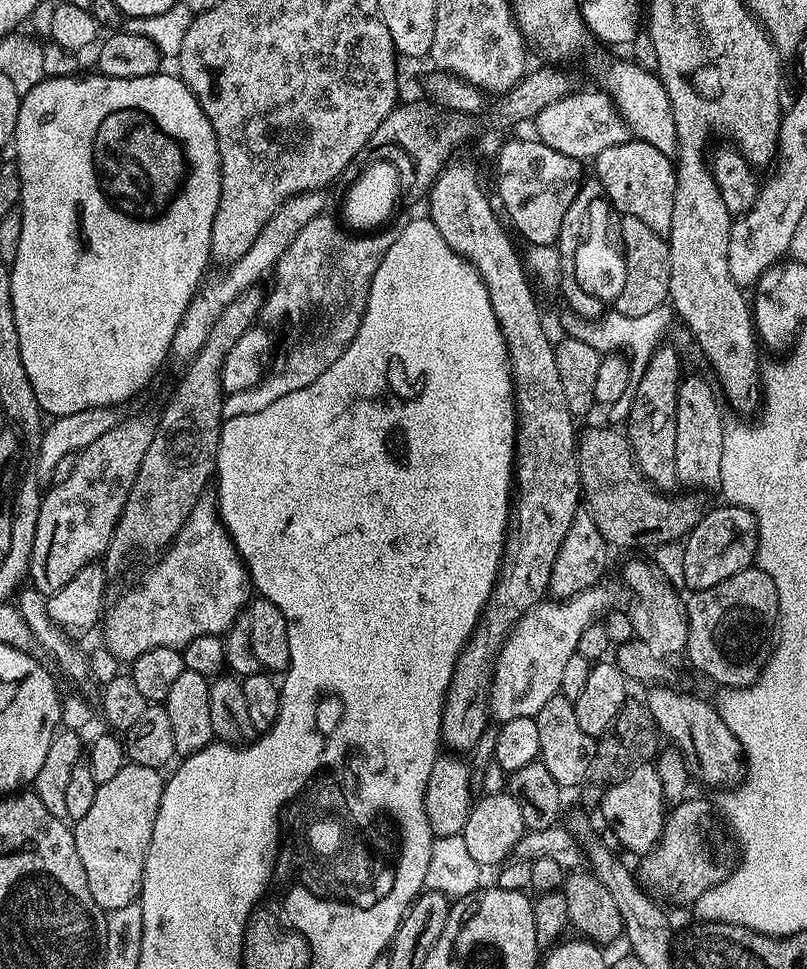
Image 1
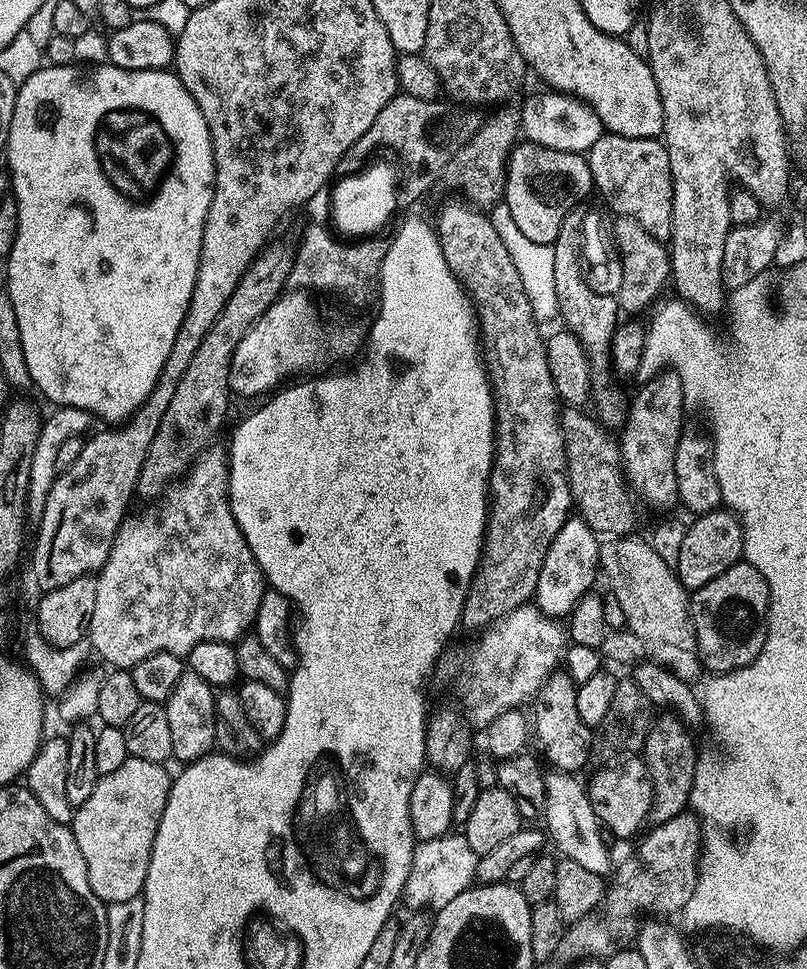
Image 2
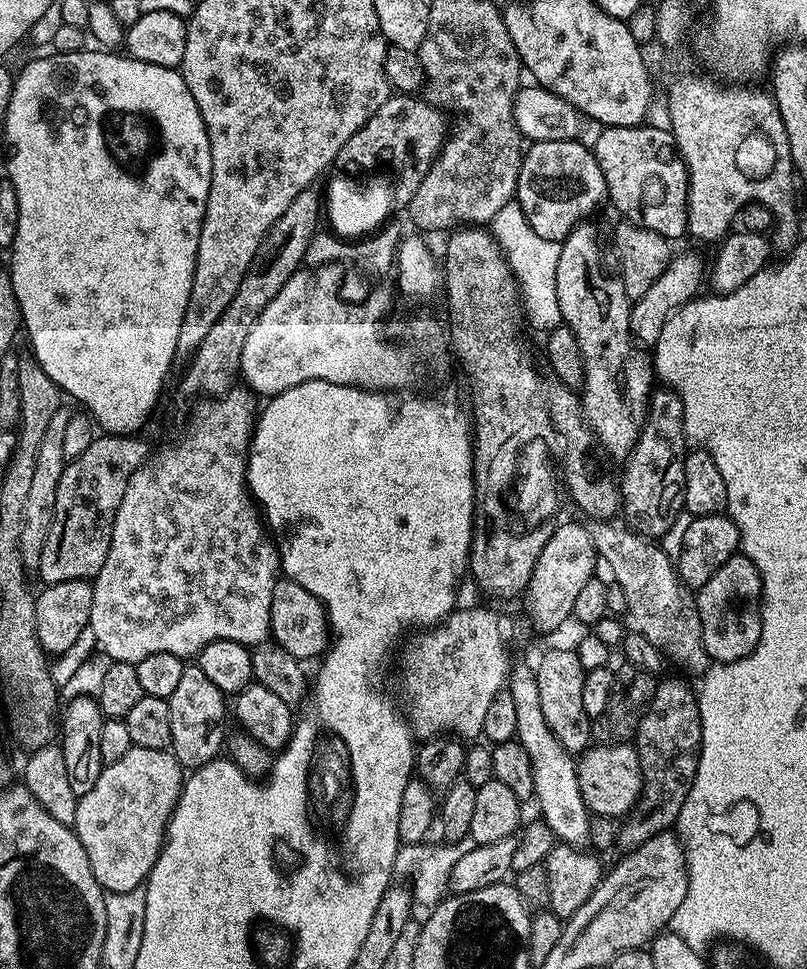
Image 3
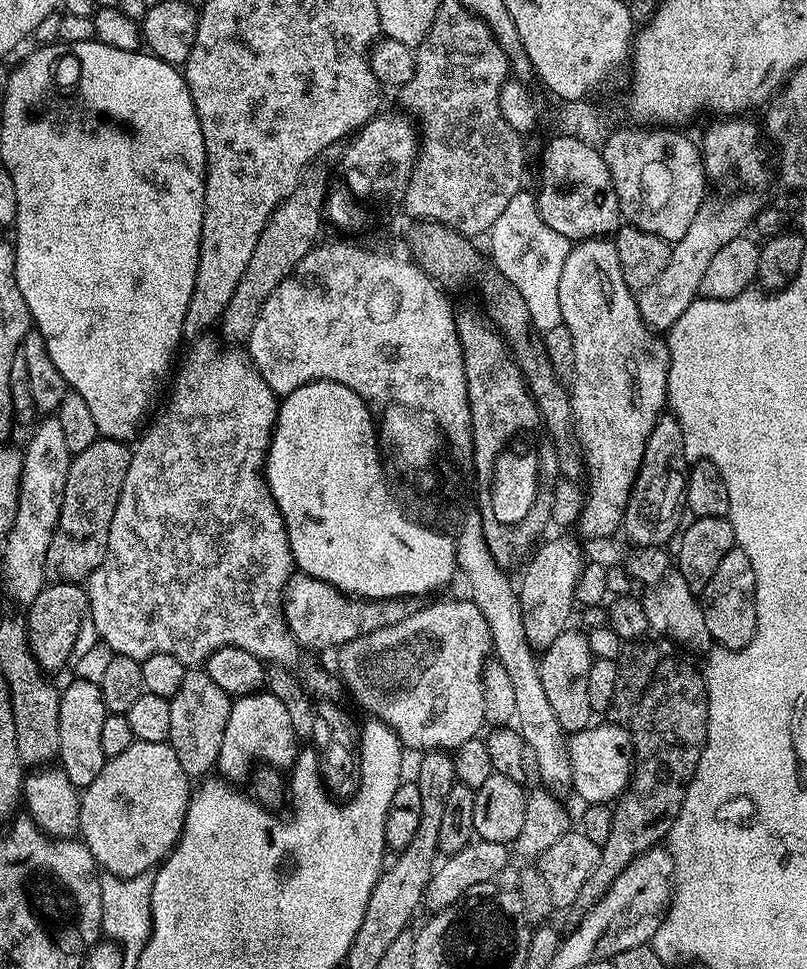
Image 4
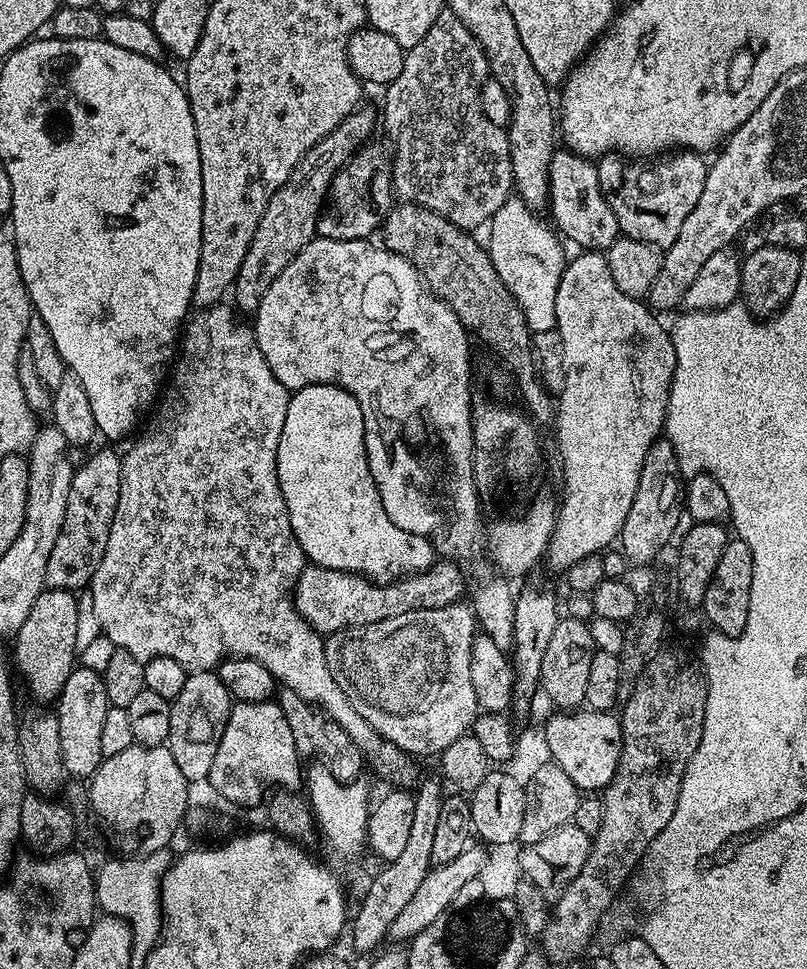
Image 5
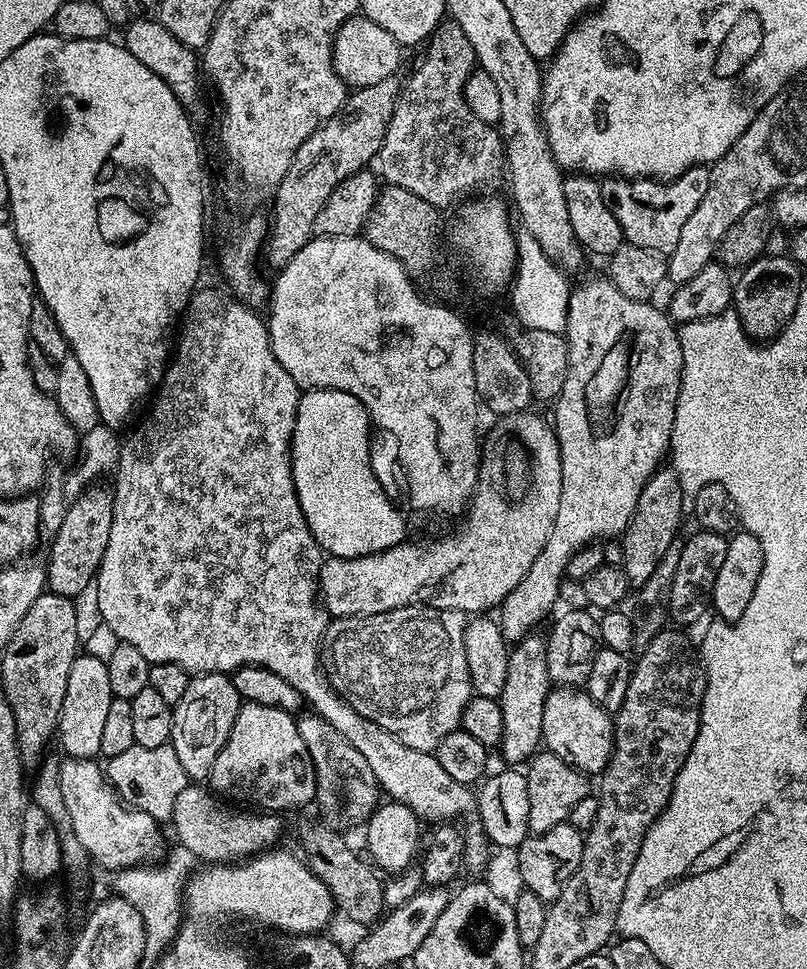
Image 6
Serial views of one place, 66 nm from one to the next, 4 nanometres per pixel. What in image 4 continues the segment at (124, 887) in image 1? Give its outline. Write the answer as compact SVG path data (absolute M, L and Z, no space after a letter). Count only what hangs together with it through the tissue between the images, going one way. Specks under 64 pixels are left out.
M133 739L122 754L105 759L102 770L80 797L80 831L82 842L109 876L130 878L155 869L180 841L184 815L190 799L190 777L182 770L178 754L167 742L142 742Z

